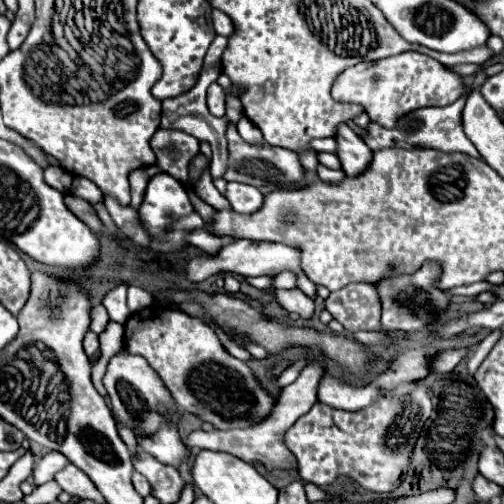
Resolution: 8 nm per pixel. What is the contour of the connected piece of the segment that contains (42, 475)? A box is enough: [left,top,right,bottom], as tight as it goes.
[32,453,68,485]

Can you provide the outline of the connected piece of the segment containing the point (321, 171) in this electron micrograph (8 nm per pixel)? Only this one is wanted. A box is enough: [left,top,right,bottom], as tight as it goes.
[316,165,344,181]

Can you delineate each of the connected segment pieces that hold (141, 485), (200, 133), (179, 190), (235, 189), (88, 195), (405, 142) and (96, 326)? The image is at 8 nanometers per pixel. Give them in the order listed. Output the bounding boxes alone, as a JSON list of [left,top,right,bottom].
[[132,471,150,497],[160,83,228,177],[140,173,192,237],[224,183,264,213],[72,179,102,203],[360,97,480,159],[90,305,108,335]]

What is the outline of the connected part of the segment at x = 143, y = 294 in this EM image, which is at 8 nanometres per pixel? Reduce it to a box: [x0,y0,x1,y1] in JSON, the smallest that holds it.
[128,287,152,311]

